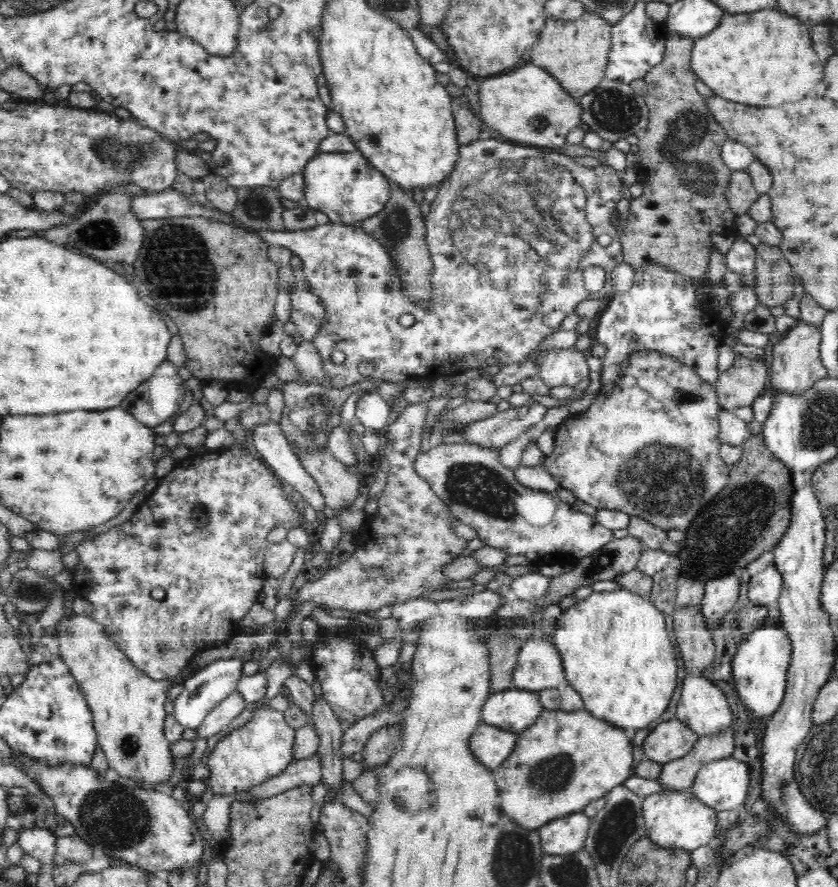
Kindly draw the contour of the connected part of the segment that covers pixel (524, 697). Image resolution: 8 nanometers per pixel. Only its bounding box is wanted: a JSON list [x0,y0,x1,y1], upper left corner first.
[480,688,544,734]

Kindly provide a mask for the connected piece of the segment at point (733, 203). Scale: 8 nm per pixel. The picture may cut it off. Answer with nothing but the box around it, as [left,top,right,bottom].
[725,170,758,216]

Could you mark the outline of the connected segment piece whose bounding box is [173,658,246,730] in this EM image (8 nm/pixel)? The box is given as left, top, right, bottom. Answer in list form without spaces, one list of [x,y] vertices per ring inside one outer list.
[[[244,658],[216,660],[196,671],[183,685],[183,692],[174,700],[173,715],[178,724],[185,729],[198,729],[206,715],[222,700],[237,691],[237,684],[243,676]]]

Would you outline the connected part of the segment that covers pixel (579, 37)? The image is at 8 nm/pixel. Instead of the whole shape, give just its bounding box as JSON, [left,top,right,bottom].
[530,11,612,100]

